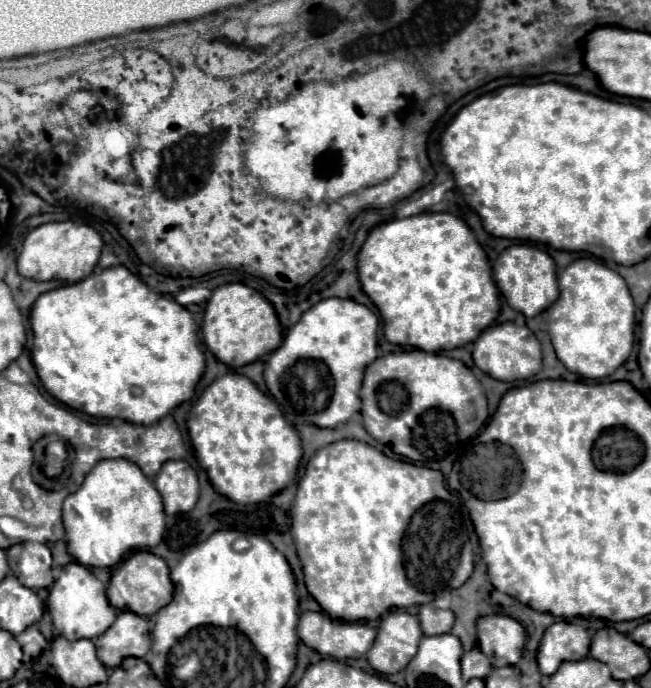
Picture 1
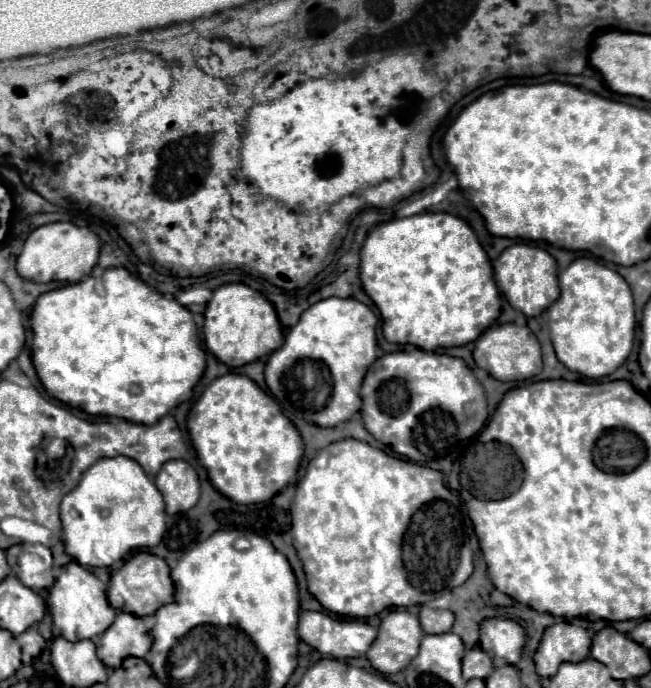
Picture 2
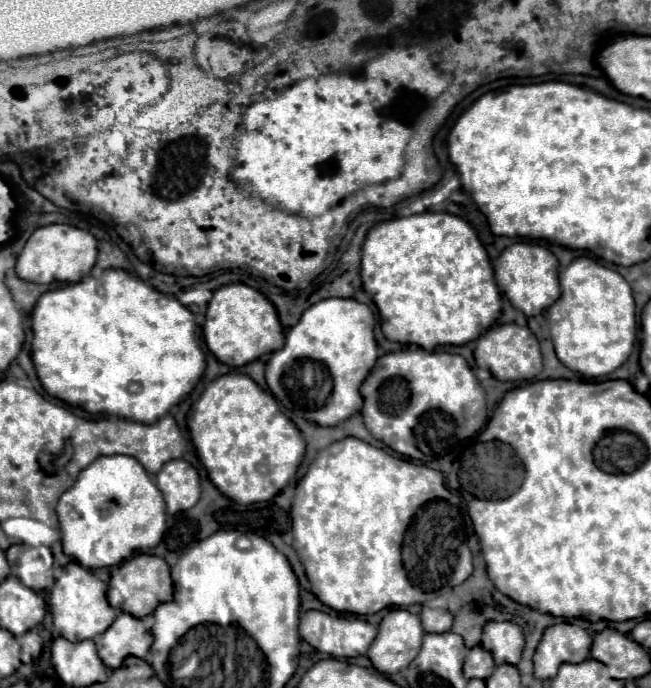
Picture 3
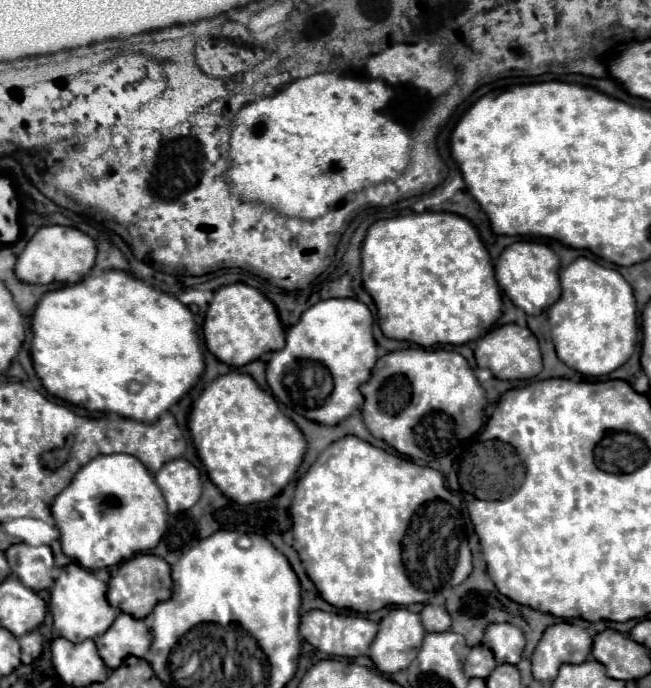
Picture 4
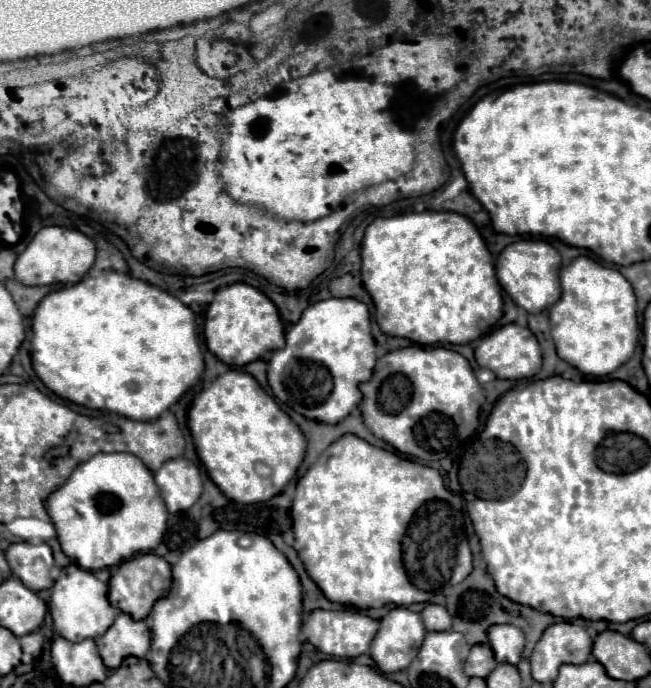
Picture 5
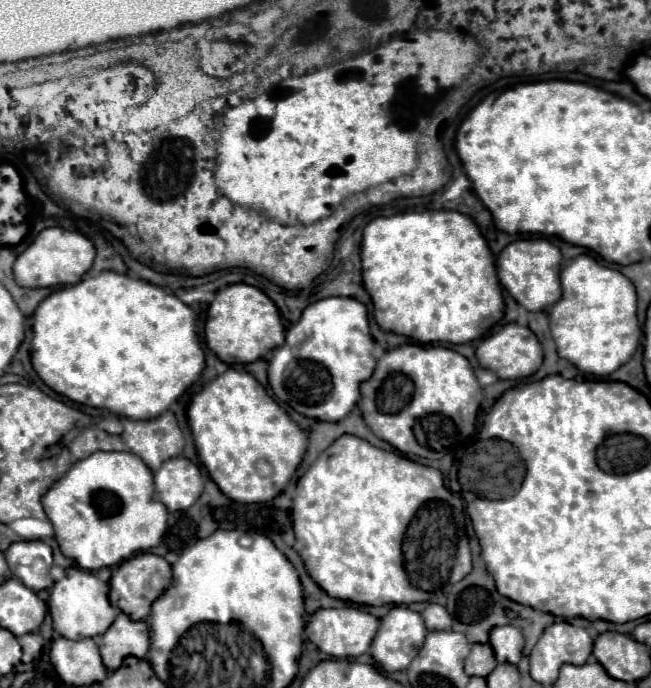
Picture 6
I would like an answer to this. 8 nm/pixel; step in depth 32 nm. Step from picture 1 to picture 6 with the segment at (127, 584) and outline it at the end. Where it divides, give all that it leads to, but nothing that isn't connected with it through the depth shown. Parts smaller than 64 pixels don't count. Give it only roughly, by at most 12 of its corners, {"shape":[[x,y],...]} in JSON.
{"shape":[[162,556],[112,570],[110,602],[144,620],[172,582]]}

